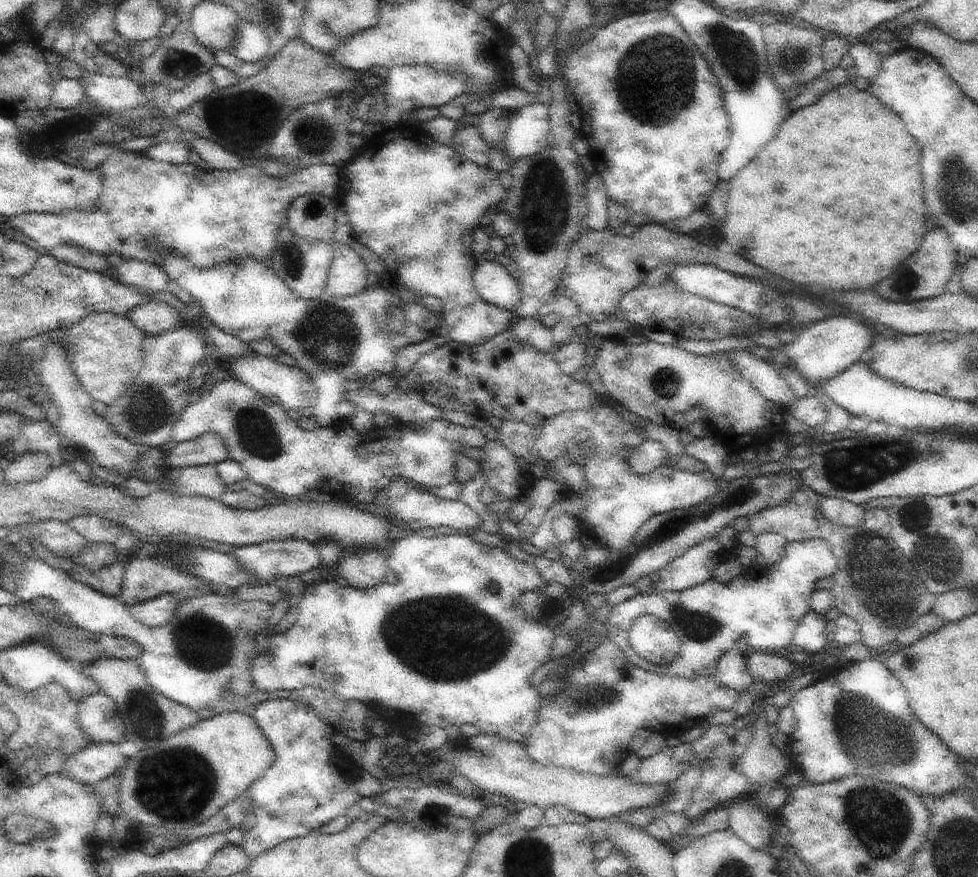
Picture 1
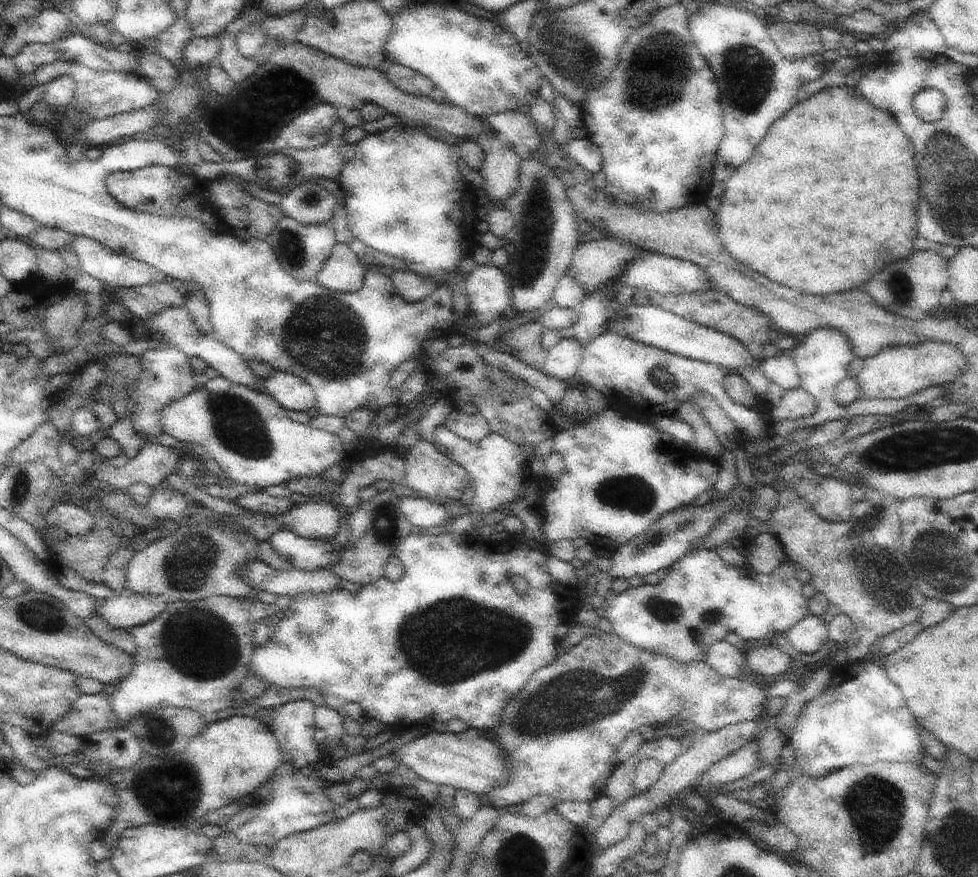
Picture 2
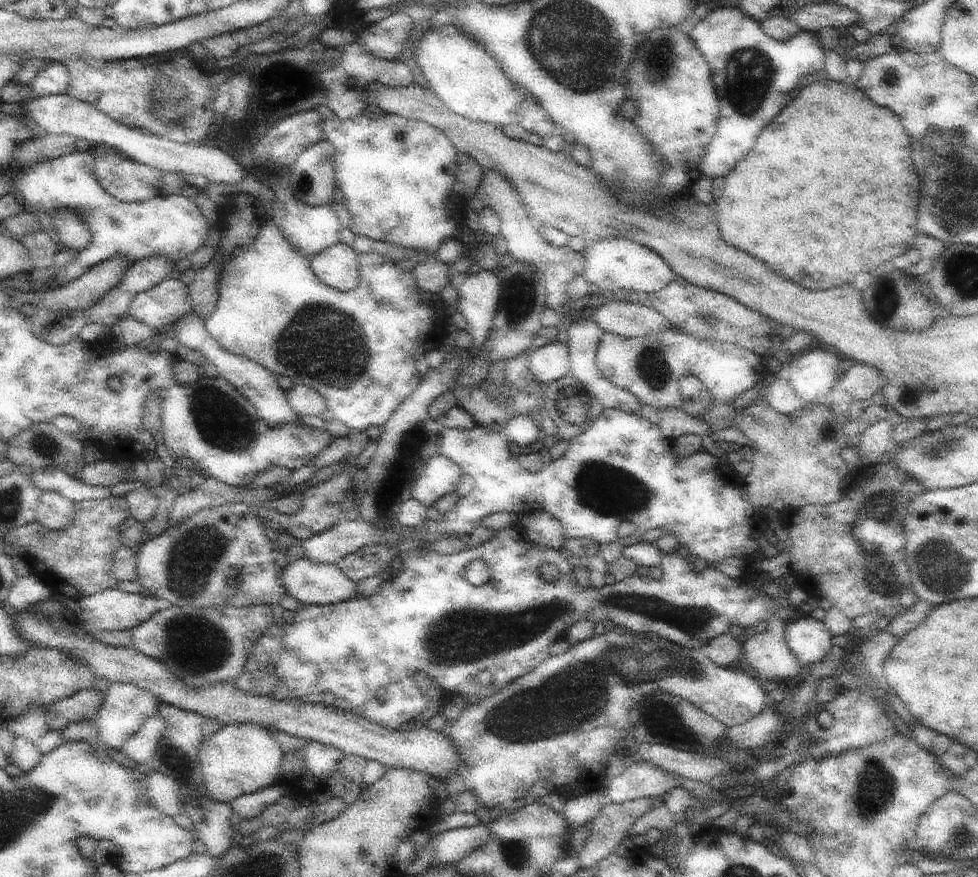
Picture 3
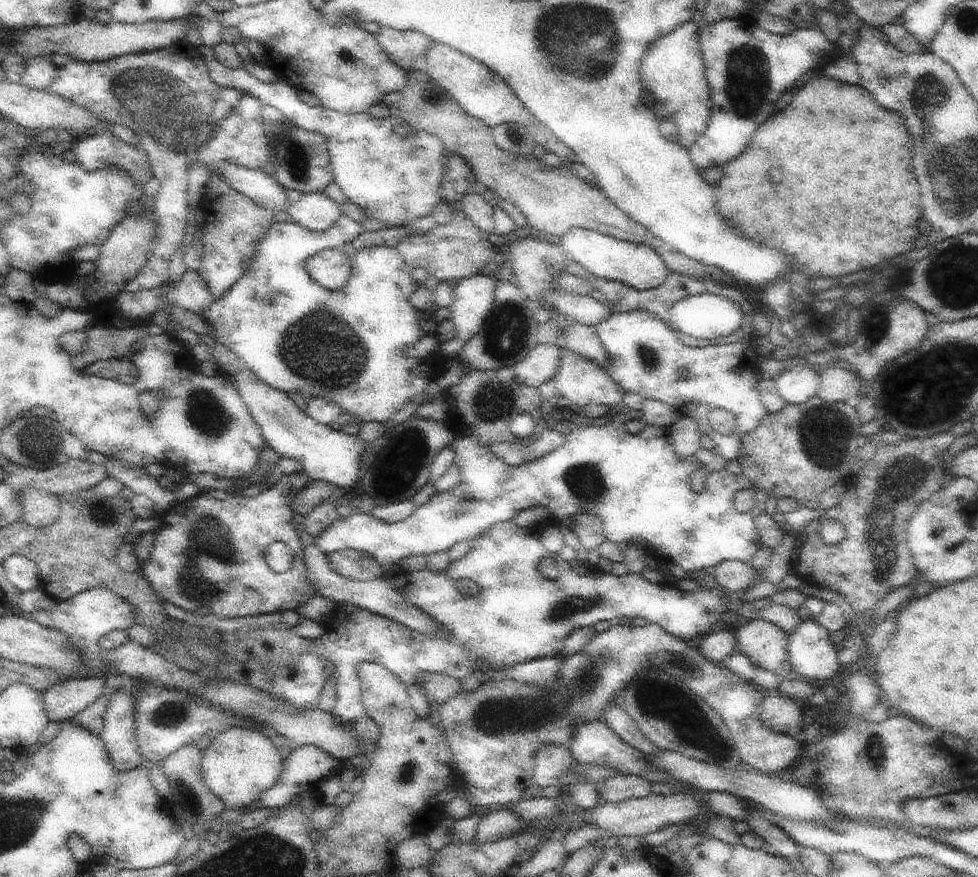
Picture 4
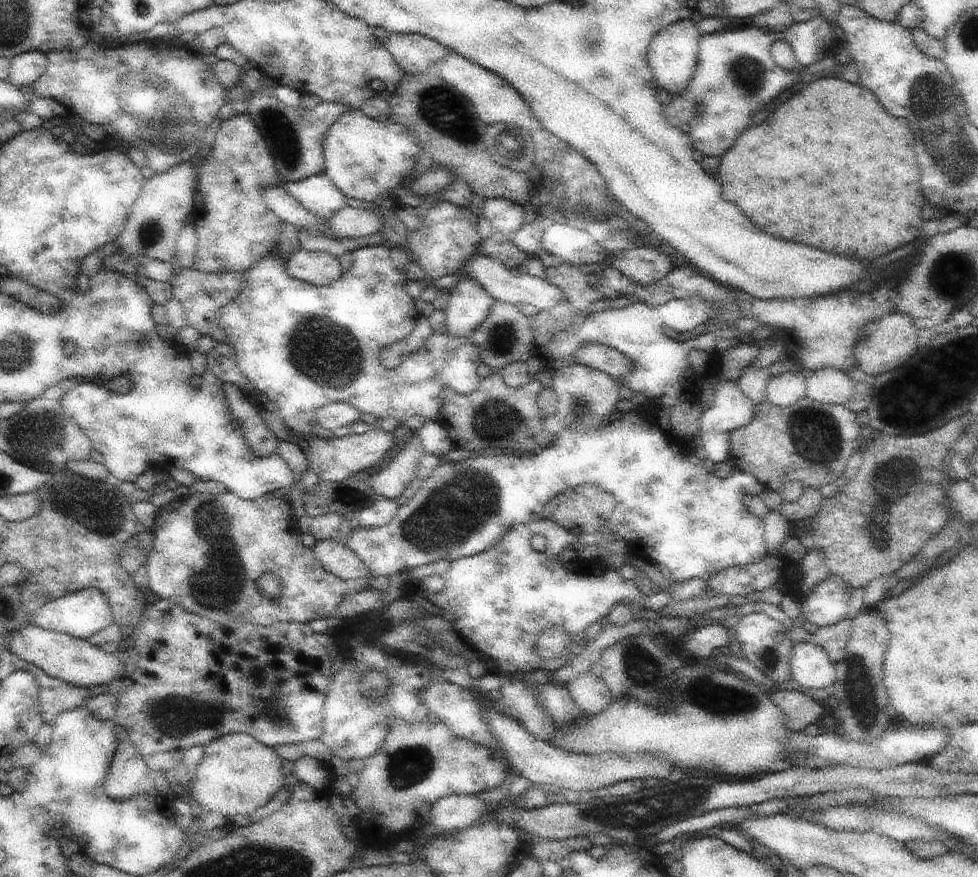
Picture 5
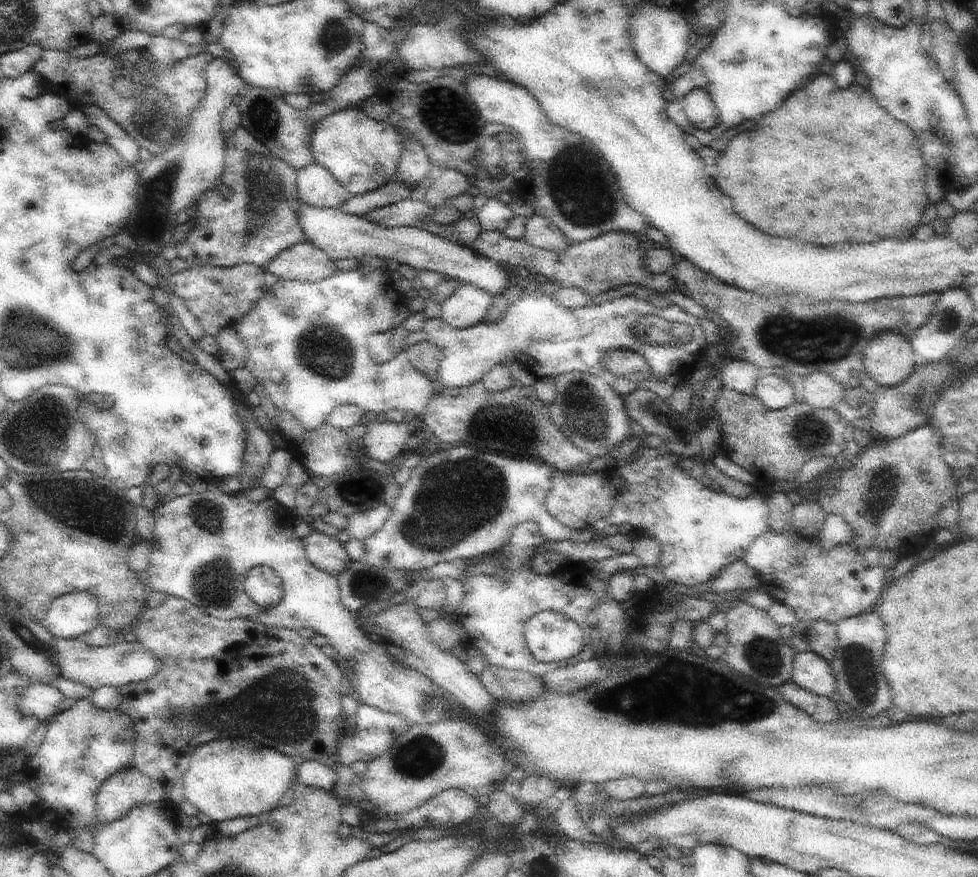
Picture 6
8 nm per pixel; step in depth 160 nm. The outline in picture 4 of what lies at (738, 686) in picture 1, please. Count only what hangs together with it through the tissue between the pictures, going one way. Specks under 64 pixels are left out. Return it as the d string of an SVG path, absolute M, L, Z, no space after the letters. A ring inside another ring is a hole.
M718 630L702 635L696 646L708 660L721 665L725 658L738 651L739 644L732 631Z

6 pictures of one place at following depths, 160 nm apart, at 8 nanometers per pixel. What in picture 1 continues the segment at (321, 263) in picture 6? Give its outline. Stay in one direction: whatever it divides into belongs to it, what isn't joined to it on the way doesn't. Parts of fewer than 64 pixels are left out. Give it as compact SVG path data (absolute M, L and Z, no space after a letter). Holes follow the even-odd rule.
M336 241L333 260L327 279L326 293L334 297L356 297L367 289L368 270L360 256L351 248Z

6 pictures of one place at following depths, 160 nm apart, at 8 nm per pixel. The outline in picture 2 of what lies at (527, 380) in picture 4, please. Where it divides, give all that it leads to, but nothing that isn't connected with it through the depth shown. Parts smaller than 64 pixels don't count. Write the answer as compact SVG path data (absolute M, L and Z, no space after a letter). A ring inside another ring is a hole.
M576 337L563 338L556 346L547 349L543 370L557 379L565 381L577 376L583 359L583 344Z

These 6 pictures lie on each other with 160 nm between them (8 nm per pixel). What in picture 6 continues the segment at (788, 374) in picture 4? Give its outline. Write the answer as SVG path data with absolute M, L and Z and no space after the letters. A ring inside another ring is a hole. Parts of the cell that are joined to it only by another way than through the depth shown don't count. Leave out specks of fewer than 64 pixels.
M764 370L758 379L754 395L770 410L785 409L799 397L798 390L786 376L766 374Z

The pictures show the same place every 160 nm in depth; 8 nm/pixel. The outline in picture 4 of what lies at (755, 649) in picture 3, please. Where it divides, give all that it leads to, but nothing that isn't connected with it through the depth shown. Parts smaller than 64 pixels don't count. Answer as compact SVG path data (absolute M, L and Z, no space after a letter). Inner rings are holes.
M752 619L738 628L735 632L738 641L738 651L748 656L751 662L757 667L762 667L769 674L778 674L785 679L793 669L789 659L789 634L782 628L766 619Z

